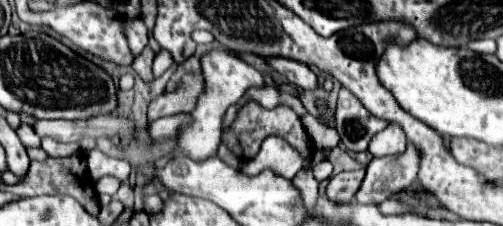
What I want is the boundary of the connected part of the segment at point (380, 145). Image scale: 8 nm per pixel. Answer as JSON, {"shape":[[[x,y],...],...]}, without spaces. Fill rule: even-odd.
{"shape":[[[388,124],[382,132],[372,138],[372,156],[388,156],[388,154],[402,154],[406,150],[406,134],[398,124]]]}

